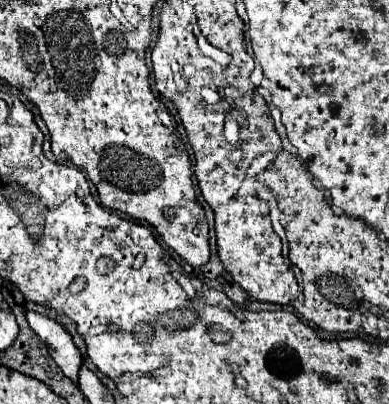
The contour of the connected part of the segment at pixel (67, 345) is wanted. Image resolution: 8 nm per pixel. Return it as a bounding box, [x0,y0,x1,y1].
[26,311,82,383]

